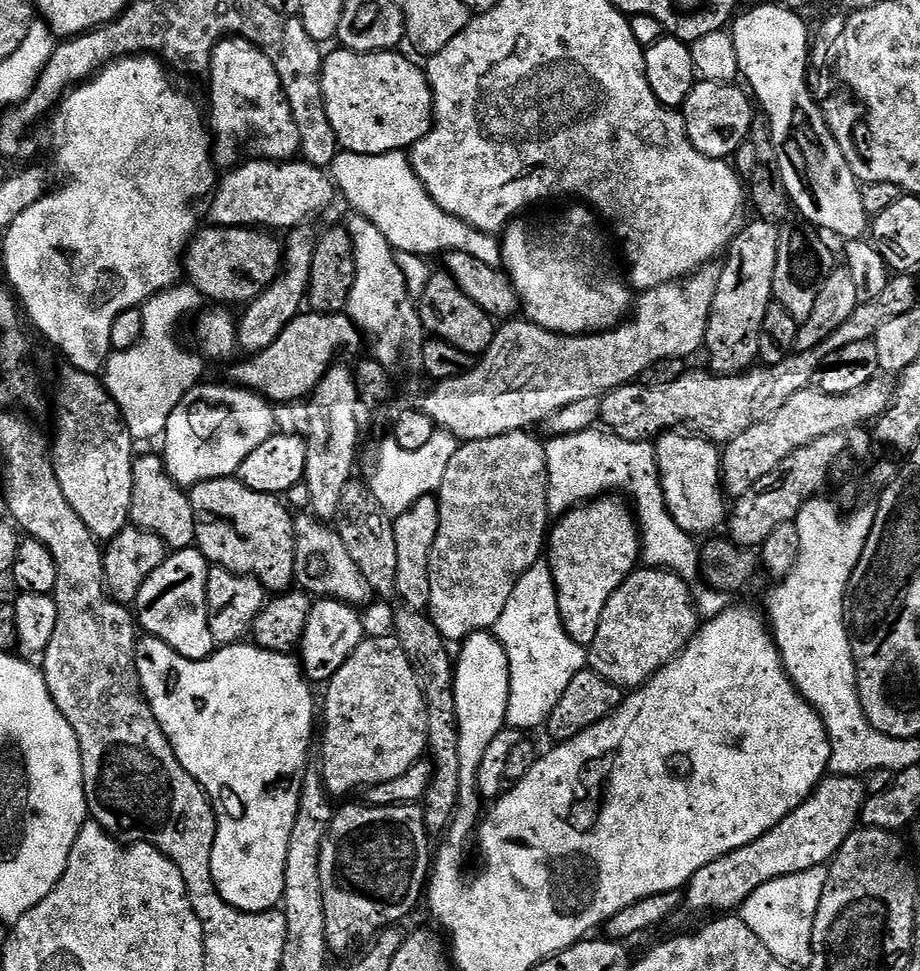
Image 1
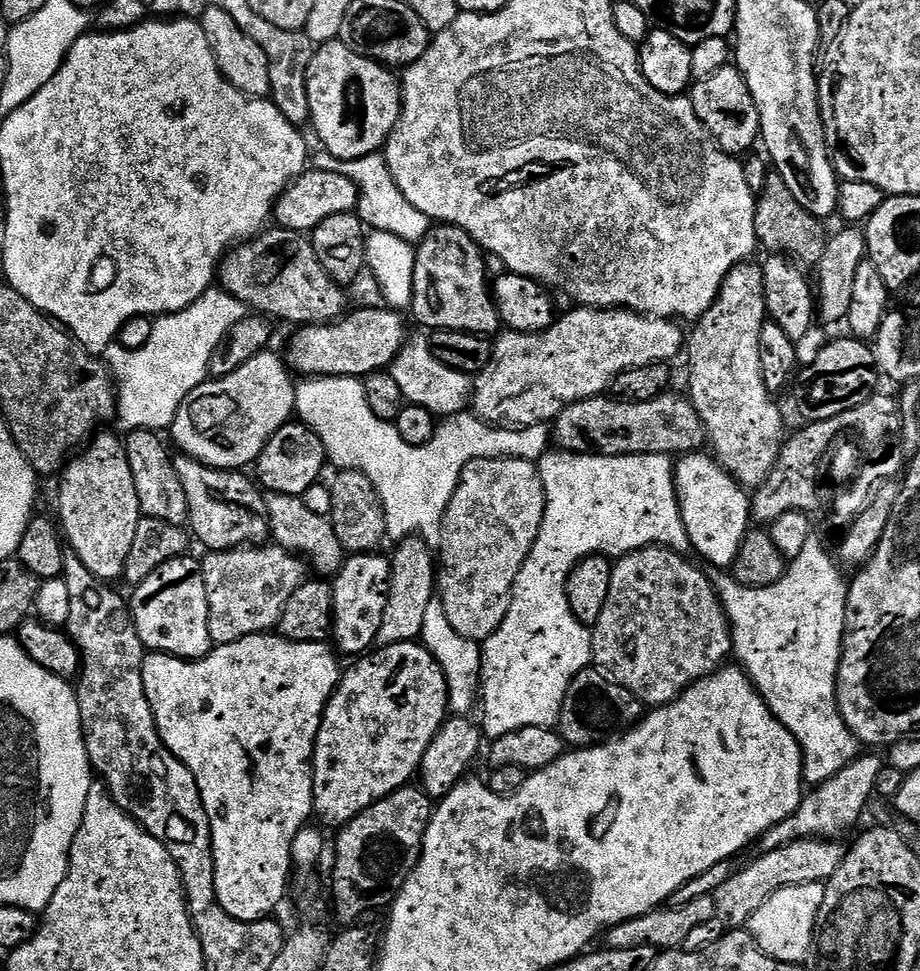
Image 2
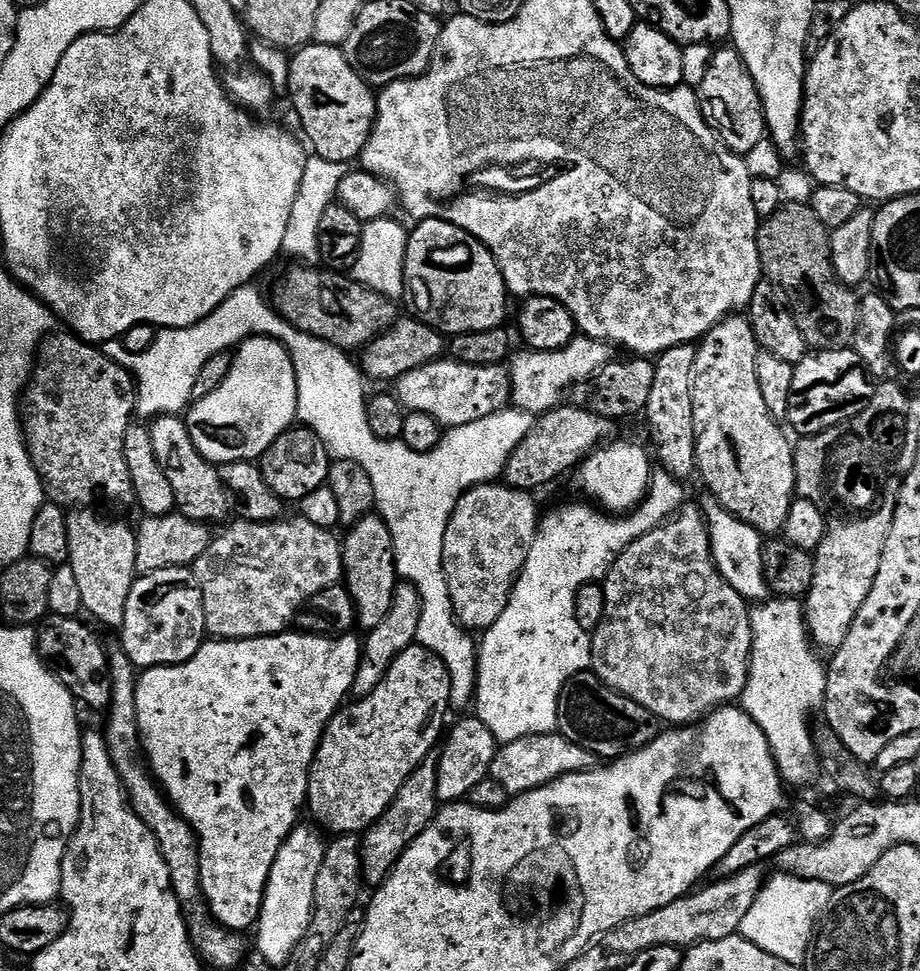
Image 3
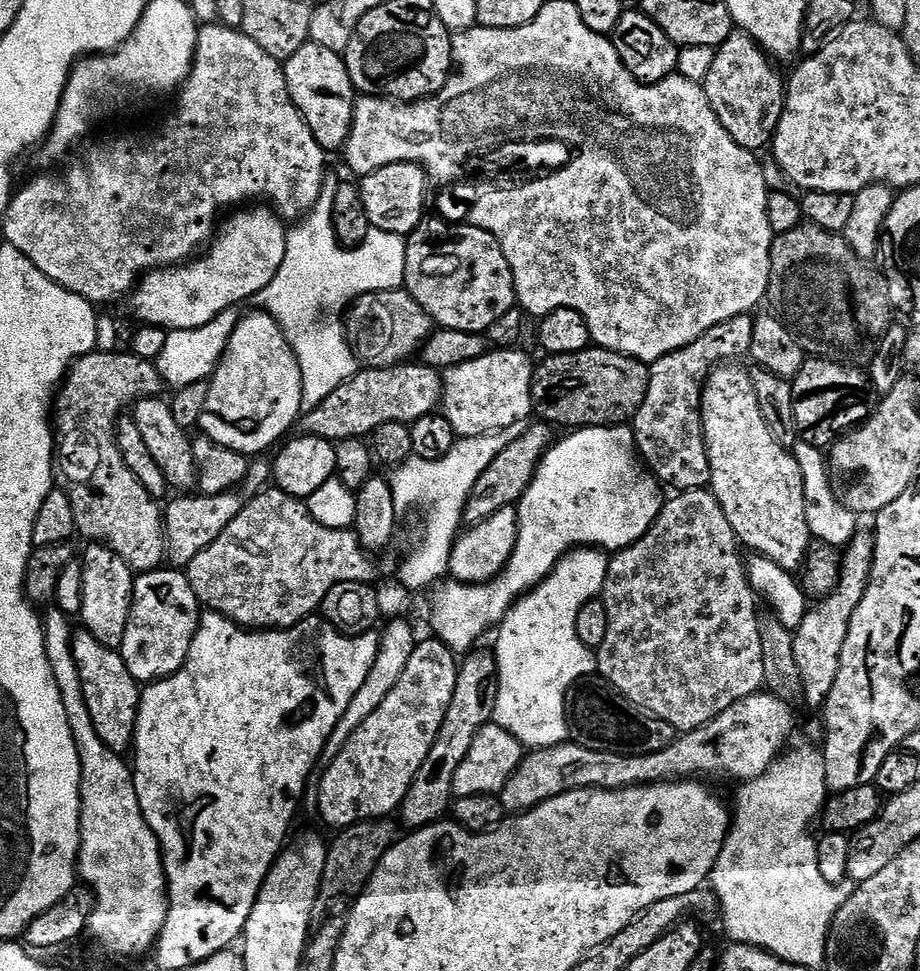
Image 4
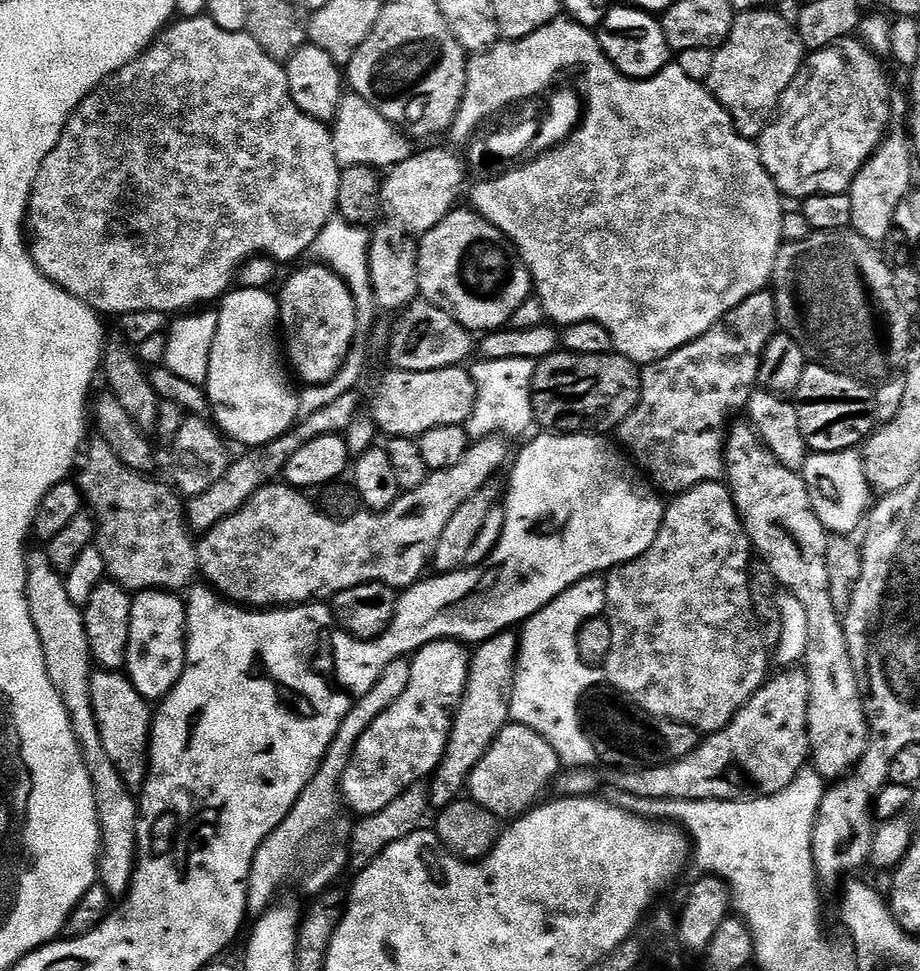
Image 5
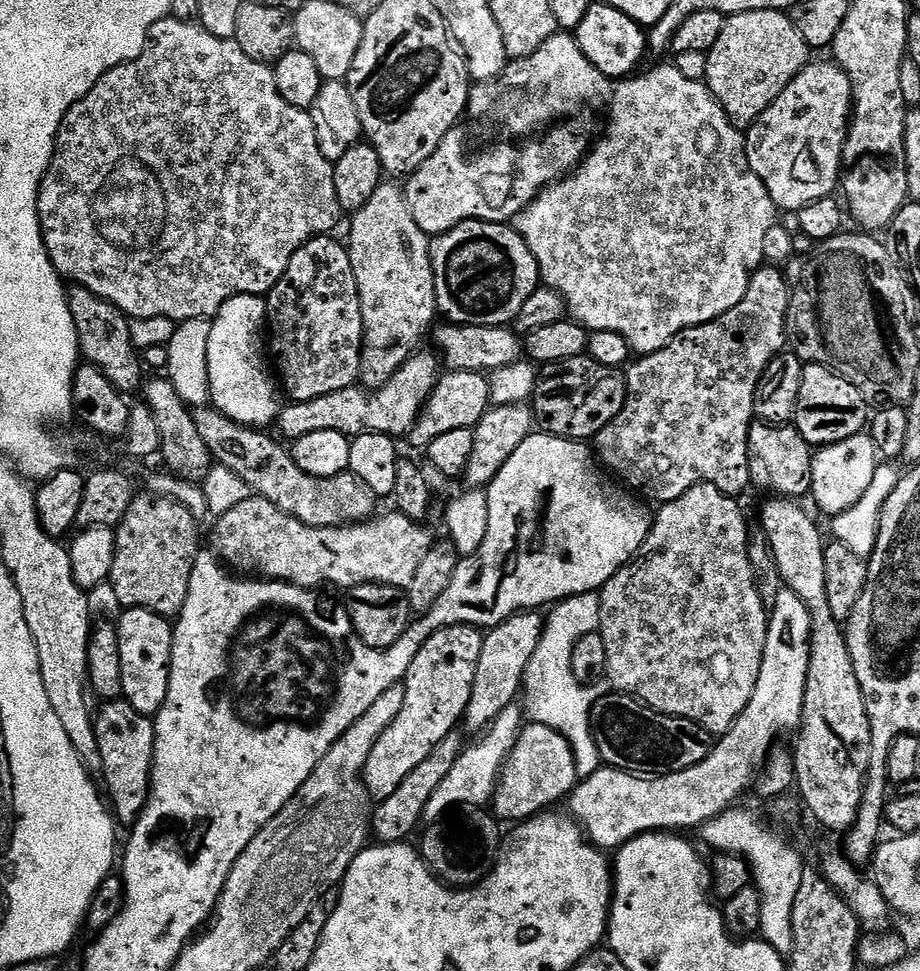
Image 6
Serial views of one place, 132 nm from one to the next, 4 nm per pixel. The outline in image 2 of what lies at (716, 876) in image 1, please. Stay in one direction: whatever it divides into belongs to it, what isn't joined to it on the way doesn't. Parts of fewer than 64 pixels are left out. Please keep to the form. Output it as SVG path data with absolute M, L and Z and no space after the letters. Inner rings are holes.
M857 755L856 759L849 760L847 766L838 770L838 774L834 774L834 778L815 785L801 799L798 810L794 810L794 814L790 814L790 818L778 822L769 832L760 837L759 851L763 853L778 850L782 846L793 844L799 840L835 841L837 838L844 838L840 836L846 835L852 827L855 829L859 825L862 810L865 809L868 800L874 796L878 774L886 766L881 757L880 760L876 756Z

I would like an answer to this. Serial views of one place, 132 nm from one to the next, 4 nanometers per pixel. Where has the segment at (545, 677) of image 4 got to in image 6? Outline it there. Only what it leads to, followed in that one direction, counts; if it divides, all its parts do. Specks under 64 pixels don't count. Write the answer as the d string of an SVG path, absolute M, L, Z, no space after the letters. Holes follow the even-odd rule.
M596 592L570 596L559 601L549 612L552 613L547 613L538 650L534 650L534 658L530 658L530 666L524 675L526 696L528 692L526 716L531 723L550 726L550 730L562 734L562 738L566 738L572 747L577 777L592 776L602 766L602 761L592 737L590 714L592 703L600 699L602 692L599 687L582 685L578 678L574 678L570 658L574 642L599 629L600 597Z

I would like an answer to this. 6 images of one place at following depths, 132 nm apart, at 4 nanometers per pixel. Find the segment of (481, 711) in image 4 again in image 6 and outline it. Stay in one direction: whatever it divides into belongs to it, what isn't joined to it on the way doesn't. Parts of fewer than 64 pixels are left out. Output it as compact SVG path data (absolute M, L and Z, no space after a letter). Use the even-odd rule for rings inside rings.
M536 610L517 612L515 616L506 618L501 624L487 629L482 642L482 654L478 657L478 670L474 674L472 693L468 709L464 711L463 727L468 727L472 734L483 733L506 710L506 706L517 701L524 688L524 675L530 666L530 658L534 658L534 650L538 650L538 642L544 633L545 617Z

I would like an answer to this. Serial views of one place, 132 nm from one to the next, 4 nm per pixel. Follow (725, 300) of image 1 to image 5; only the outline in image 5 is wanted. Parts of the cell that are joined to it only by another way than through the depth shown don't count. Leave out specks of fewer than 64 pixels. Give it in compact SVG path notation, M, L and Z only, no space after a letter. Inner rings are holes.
M745 430L741 436L731 437L726 448L726 484L732 494L741 524L747 539L761 552L767 568L776 577L781 589L792 593L805 607L806 650L802 661L803 671L808 673L808 747L810 764L825 781L832 782L843 777L862 757L870 744L870 733L866 719L866 709L862 699L862 688L858 683L852 660L848 657L848 643L844 637L841 613L834 610L828 589L828 568L824 562L824 546L829 533L824 531L810 506L810 494L804 485L803 475L782 466L771 452L760 443L755 432Z

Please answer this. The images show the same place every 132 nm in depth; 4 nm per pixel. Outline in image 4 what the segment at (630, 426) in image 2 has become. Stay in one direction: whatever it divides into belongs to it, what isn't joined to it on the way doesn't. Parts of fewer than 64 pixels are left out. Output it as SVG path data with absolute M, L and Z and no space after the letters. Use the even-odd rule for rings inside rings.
M543 422L535 423L529 423L523 434L514 438L514 442L510 442L510 446L506 446L506 450L502 450L502 454L498 454L498 458L494 458L490 466L486 466L486 474L482 474L478 482L474 482L474 490L470 490L470 498L464 507L463 523L465 525L481 524L486 518L490 518L490 514L520 503L520 499L526 494L534 478L541 458L554 443L553 426Z

